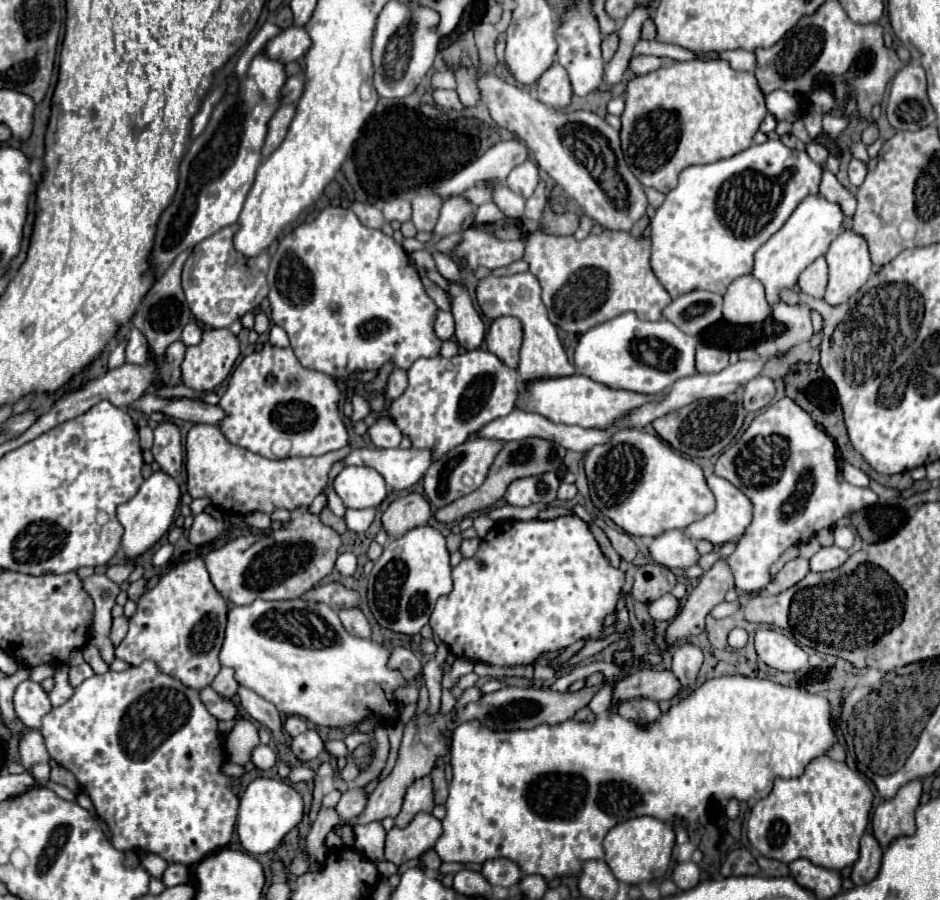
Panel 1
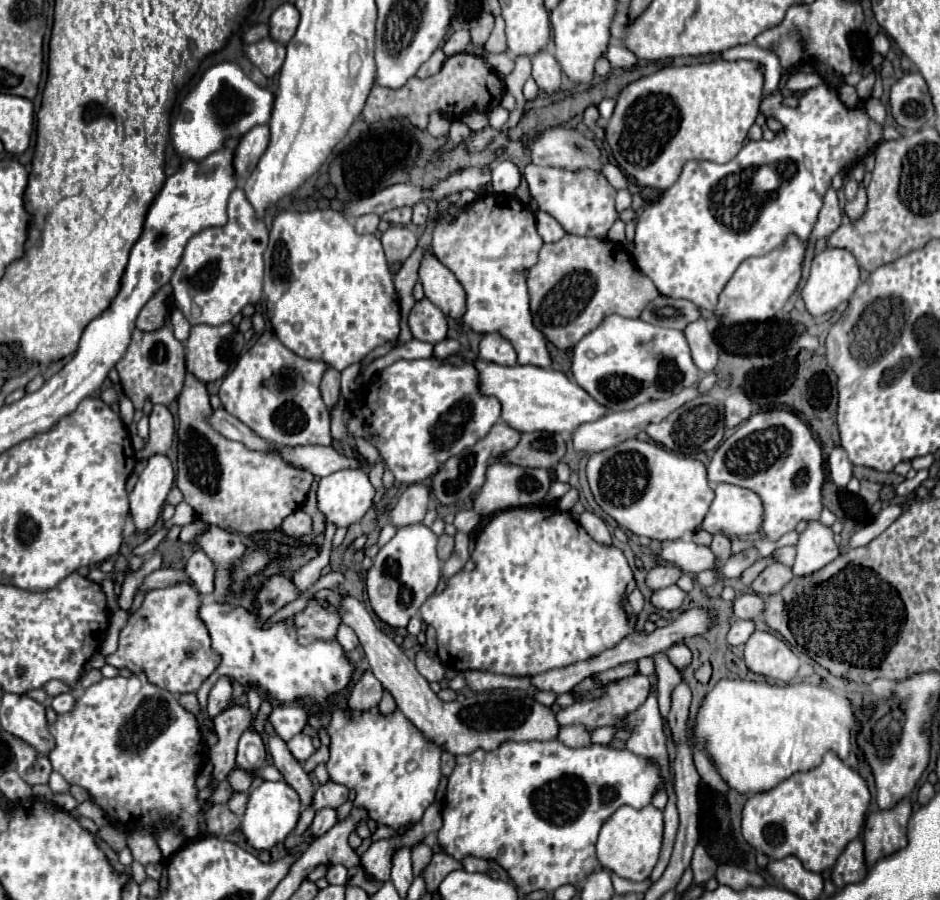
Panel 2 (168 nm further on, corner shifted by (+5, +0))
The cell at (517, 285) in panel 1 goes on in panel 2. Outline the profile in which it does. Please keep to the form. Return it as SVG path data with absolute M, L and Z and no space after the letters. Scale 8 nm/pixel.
M487 193L471 203L455 223L437 221L433 231L433 255L457 277L467 293L463 325L477 333L499 331L511 341L519 355L519 365L551 367L545 335L533 325L529 309L529 289L523 269L537 261L543 245L535 229L535 215L513 195Z

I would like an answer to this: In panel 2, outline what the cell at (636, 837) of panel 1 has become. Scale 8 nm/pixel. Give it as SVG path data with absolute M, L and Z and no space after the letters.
M625 805L619 807L601 827L597 841L597 859L605 869L623 879L645 881L651 875L653 867L657 865L661 839L663 839L663 813L659 809L655 809L653 805L647 805L643 809L631 809Z

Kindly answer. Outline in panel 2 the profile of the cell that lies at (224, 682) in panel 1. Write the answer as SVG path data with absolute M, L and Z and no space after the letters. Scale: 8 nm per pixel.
M219 677L219 681L209 691L209 703L207 703L209 717L219 715L221 711L225 711L231 705L231 693L233 693L231 679L229 677Z

